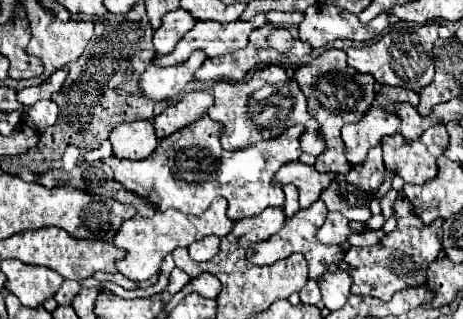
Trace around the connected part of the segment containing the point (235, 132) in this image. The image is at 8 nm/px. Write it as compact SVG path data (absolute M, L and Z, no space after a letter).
M270 65L264 71L256 71L250 81L240 83L226 83L218 81L212 87L214 105L208 109L208 115L214 121L220 121L224 125L220 143L224 149L244 149L250 147L262 139L274 139L282 135L290 125L302 123L306 125L306 133L302 137L302 151L318 157L322 149L326 147L326 141L322 141L320 125L310 117L306 109L306 97L298 89L298 83L286 75L286 69Z

